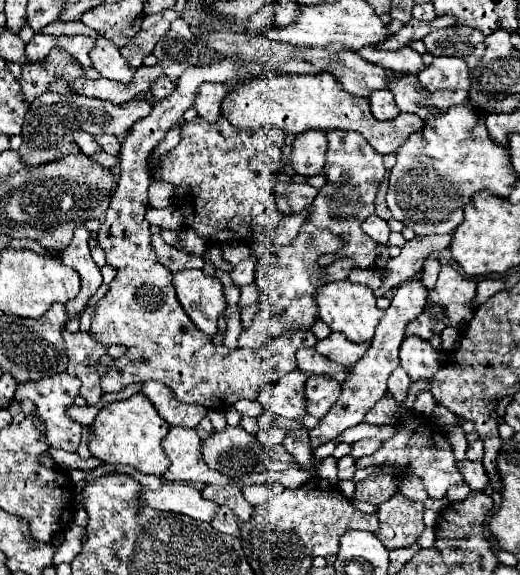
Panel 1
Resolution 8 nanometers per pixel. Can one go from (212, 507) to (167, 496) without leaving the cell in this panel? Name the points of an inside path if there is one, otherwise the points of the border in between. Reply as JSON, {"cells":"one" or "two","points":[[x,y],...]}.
{"cells":"one","points":[[190,498]]}

